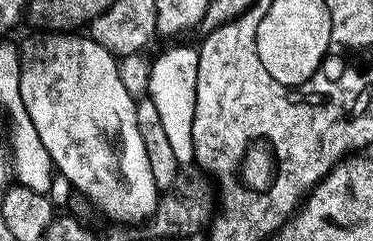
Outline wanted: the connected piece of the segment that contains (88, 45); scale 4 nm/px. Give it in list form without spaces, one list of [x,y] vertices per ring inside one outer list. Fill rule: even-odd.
[[[51,31],[41,36],[42,40],[24,55],[24,66],[20,77],[20,93],[32,121],[36,125],[36,133],[40,133],[40,141],[44,141],[44,149],[48,149],[50,159],[55,165],[57,174],[62,175],[82,195],[87,195],[104,214],[110,219],[126,219],[129,215],[153,216],[157,212],[160,202],[160,188],[156,185],[156,177],[152,177],[152,167],[148,161],[148,149],[144,149],[144,139],[140,137],[140,125],[136,121],[136,109],[138,108],[135,96],[130,96],[122,75],[118,72],[119,60],[102,43],[82,35],[86,33],[63,33]]]

